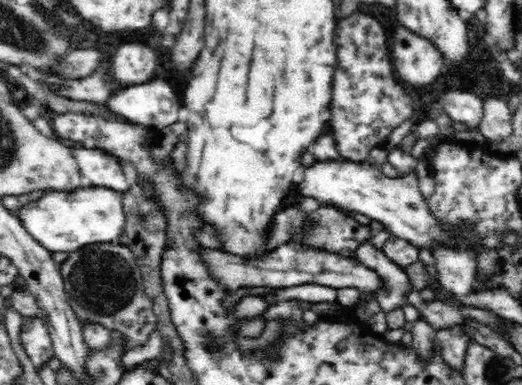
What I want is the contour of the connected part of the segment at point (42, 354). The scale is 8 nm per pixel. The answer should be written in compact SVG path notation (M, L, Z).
M26 317L26 324L20 330L20 340L36 368L48 364L50 357L55 354L50 332L43 318Z

